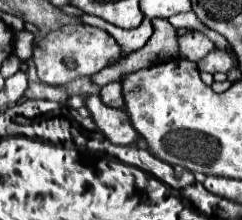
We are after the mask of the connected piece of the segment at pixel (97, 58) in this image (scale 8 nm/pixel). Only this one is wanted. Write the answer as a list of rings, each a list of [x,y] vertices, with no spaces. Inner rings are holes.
[[[64,25],[50,31],[34,49],[34,63],[38,79],[46,85],[66,85],[78,75],[94,75],[104,69],[110,61],[124,57],[124,49],[106,31],[90,25]]]

